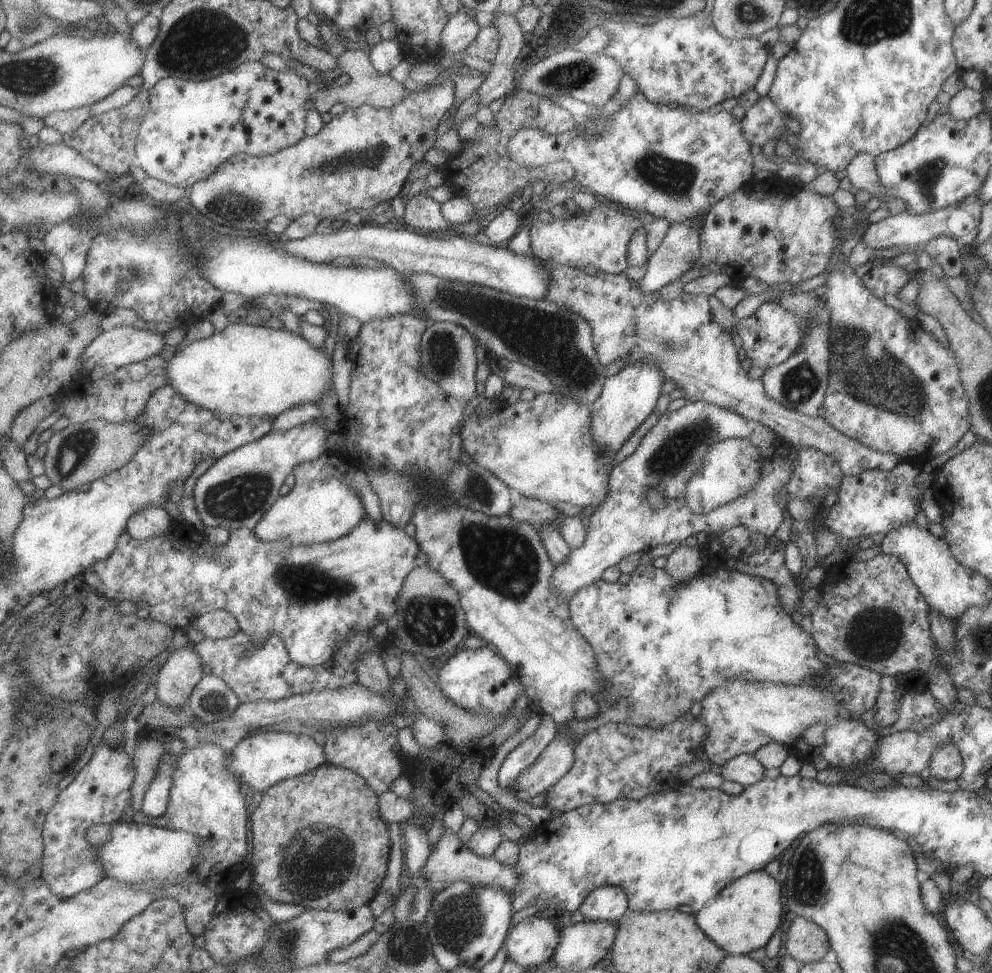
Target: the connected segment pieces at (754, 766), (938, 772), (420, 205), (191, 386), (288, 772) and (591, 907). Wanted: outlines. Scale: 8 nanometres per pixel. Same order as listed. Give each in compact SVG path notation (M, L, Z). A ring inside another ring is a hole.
M742 753L722 765L717 773L724 780L733 780L747 787L762 780L765 777L764 770L765 768L754 755Z
M944 743L933 750L928 766L934 778L951 781L957 779L964 770L963 756L958 747Z
M426 191L412 197L406 207L403 221L418 230L431 233L454 228L454 225L444 216L443 204L434 200Z
M240 322L223 331L187 345L169 360L171 384L189 401L222 415L273 416L275 419L290 409L308 403L318 403L335 388L335 358L326 350L314 346L302 334L256 323Z
M260 731L253 735L248 735L236 750L232 751L229 758L229 768L239 778L242 784L248 784L253 791L260 791L264 794L273 786L281 783L283 780L296 778L300 775L308 774L321 766L329 763L327 749L322 746L316 738L310 735L301 735L298 733L289 733L280 731Z
M606 885L594 889L580 911L587 920L616 923L629 909L625 889Z

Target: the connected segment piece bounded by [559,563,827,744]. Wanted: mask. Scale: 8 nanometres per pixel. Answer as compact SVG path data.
M641 563L630 575L630 578L626 584L622 584L619 580L615 583L609 583L600 578L590 586L579 590L570 600L574 622L578 630L591 642L601 676L605 677L605 684L609 686L609 691L605 692L606 700L597 700L599 715L593 716L588 720L582 720L576 716L573 721L560 726L559 734L564 735L565 733L569 733L573 735L578 744L587 734L590 734L590 731L600 728L609 722L641 727L644 725L663 725L674 722L674 719L680 719L690 714L691 705L694 702L702 702L712 689L728 685L731 681L760 681L795 685L801 683L804 679L821 679L825 675L825 668L827 666L816 657L815 651L818 648L812 635L808 634L803 628L798 628L794 621L792 621L790 613L785 611L785 608L779 601L776 585L770 579L741 573L737 569L729 569L728 567L715 569L705 567L700 574L682 582L672 579L672 575L669 575L666 569L656 568L653 564Z

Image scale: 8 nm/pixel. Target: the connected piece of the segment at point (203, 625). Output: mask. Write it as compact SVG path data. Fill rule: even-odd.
M220 609L198 618L192 628L201 631L206 638L227 639L236 636L241 630L241 621L229 610Z

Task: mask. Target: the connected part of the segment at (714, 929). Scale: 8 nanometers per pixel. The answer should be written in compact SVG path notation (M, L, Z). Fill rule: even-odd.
M765 870L748 873L711 898L695 915L696 924L728 955L760 954L784 920L786 904L780 890L776 878Z

